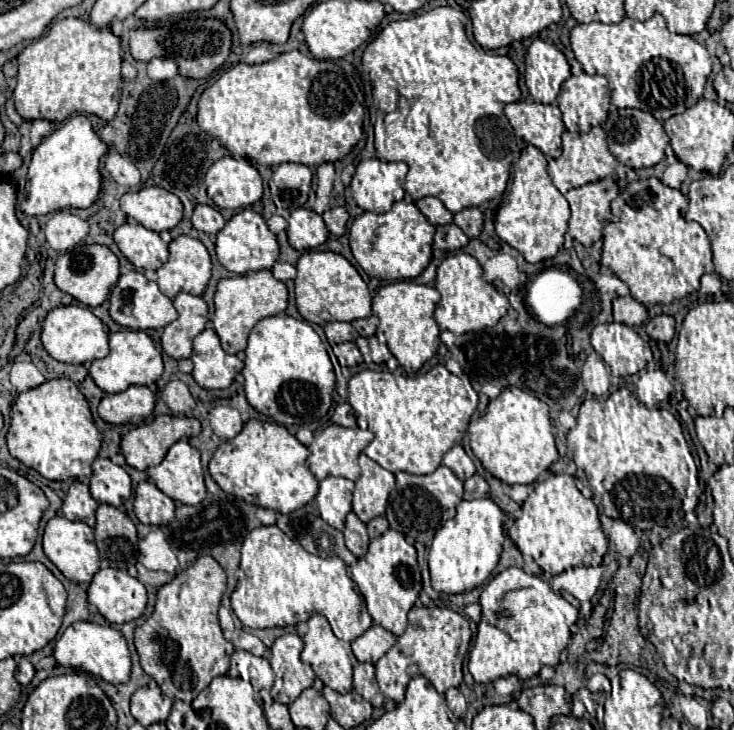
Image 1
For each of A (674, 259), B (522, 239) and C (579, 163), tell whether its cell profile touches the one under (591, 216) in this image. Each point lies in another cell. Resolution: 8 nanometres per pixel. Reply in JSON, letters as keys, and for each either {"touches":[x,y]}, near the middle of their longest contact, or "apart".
{"A":{"touches":[611,213]},"B":{"touches":[570,212]},"C":{"touches":[588,183]}}

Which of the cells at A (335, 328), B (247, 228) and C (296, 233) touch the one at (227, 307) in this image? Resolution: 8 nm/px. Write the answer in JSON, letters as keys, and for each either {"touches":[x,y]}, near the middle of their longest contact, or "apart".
{"A":"apart","B":{"touches":[253,270]},"C":"apart"}

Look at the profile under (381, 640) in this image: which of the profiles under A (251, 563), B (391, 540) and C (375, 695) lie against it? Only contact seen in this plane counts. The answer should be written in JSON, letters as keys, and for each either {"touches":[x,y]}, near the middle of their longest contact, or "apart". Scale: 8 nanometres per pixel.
{"A":{"touches":[363,632]},"B":{"touches":[385,629]},"C":{"touches":[367,662]}}

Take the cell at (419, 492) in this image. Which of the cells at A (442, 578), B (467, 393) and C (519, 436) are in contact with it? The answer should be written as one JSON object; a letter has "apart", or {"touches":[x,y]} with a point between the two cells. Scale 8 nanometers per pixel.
{"A":{"touches":[445,521]},"B":{"touches":[416,473]},"C":"apart"}

